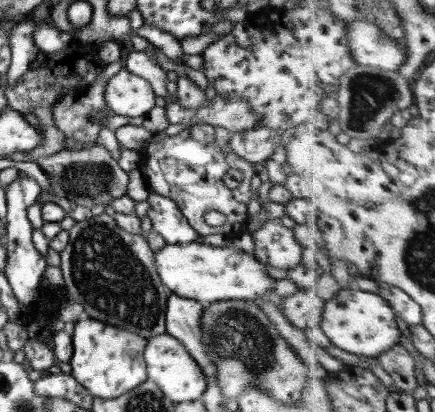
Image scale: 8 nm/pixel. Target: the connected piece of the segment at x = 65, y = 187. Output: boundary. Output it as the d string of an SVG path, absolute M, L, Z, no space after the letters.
M95 144L92 148L78 151L60 150L50 156L36 159L36 165L46 174L49 180L48 188L41 189L32 206L27 207L26 217L32 229L40 229L43 224L41 205L38 201L42 193L50 193L56 197L64 197L70 205L80 205L91 209L94 204L110 205L112 199L121 198L126 193L128 173L122 171L117 161L112 159L110 152L103 146Z

